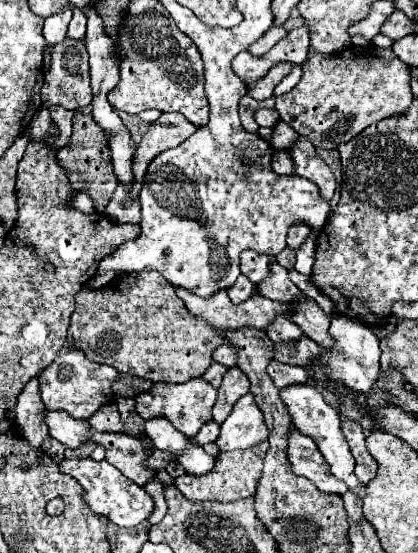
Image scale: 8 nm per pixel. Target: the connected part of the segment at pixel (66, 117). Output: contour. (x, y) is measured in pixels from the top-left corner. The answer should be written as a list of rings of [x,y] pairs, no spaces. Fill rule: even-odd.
[[[48,106],[48,112],[50,112],[50,118],[52,122],[60,128],[60,134],[58,134],[58,140],[54,142],[52,148],[62,148],[64,144],[68,144],[68,138],[72,134],[72,116],[76,114],[74,110],[66,110],[61,106]]]

